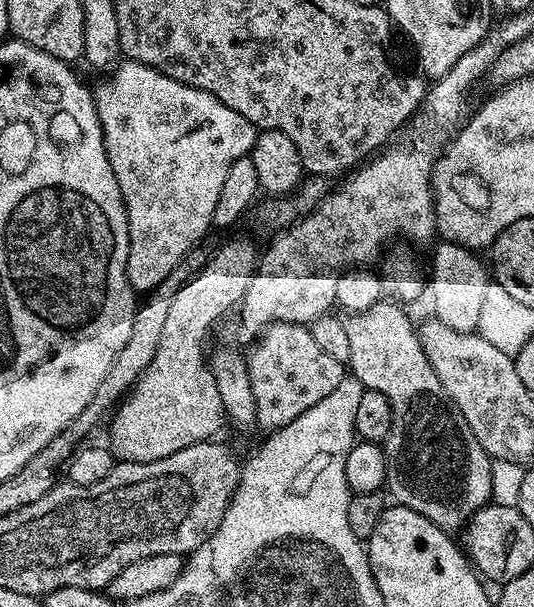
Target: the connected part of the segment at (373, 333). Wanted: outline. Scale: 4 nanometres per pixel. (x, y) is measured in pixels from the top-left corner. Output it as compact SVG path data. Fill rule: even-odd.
M380 303L368 313L353 313L343 321L349 335L349 373L362 383L364 390L385 395L391 408L391 426L387 440L382 442L383 454L387 456L386 492L395 496L398 504L425 515L440 527L462 526L491 497L492 458L481 447L477 435L469 431L469 423L457 411L453 399L441 387L437 371L429 363L419 342L416 326L398 309L400 306Z

